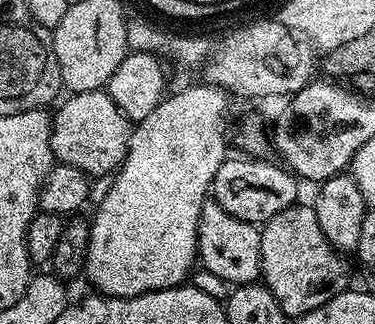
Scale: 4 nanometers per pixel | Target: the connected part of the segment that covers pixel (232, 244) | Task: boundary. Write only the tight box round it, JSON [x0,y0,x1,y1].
[197,200,261,284]

